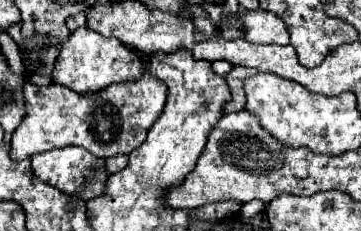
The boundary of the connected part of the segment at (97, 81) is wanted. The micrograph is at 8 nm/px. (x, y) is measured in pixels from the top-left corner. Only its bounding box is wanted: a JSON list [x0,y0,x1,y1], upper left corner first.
[52,28,144,94]

